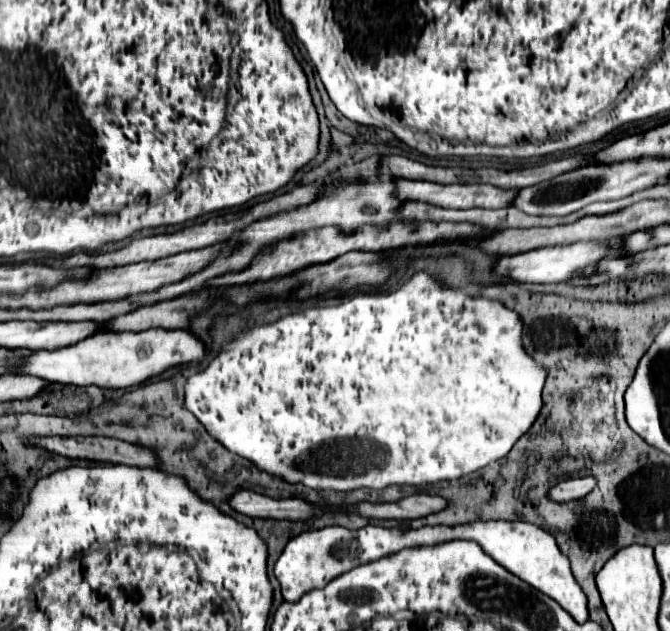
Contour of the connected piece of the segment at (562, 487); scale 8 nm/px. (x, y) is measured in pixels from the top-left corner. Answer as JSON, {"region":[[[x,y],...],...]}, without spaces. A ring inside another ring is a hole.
{"region":[[[580,477],[580,479],[568,479],[558,483],[558,487],[550,489],[550,499],[554,501],[574,501],[582,499],[596,487],[596,477]]]}

